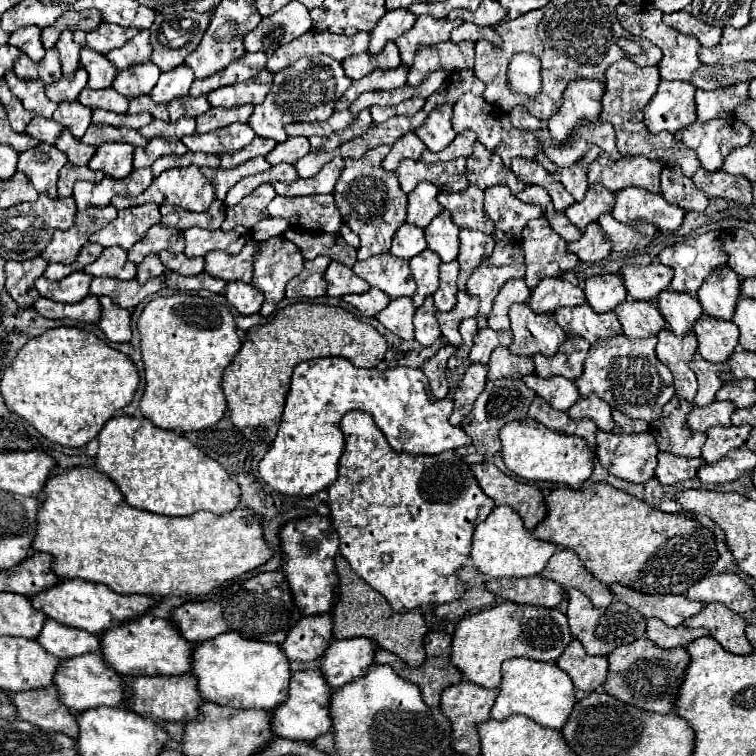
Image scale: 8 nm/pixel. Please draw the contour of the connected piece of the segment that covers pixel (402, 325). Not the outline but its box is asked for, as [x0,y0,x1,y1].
[376,298,416,340]

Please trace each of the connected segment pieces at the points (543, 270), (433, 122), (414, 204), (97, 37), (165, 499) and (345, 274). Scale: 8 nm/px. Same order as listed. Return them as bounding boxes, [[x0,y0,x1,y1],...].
[[522,220,578,288],[416,104,456,152],[408,182,442,228],[74,22,138,54],[96,416,240,516],[324,262,370,298]]

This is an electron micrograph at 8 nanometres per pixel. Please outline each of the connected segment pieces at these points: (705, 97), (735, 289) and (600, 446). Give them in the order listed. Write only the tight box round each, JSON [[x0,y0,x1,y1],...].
[[696,82,748,122],[698,266,740,320],[596,430,658,482]]

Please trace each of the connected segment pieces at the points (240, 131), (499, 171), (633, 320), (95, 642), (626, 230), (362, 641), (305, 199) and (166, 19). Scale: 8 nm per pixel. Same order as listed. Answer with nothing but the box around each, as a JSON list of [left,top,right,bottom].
[[182,124,256,154],[466,142,526,194],[614,300,666,338],[36,620,100,660],[598,212,656,252],[322,638,376,688],[266,194,342,232],[150,8,214,72]]

